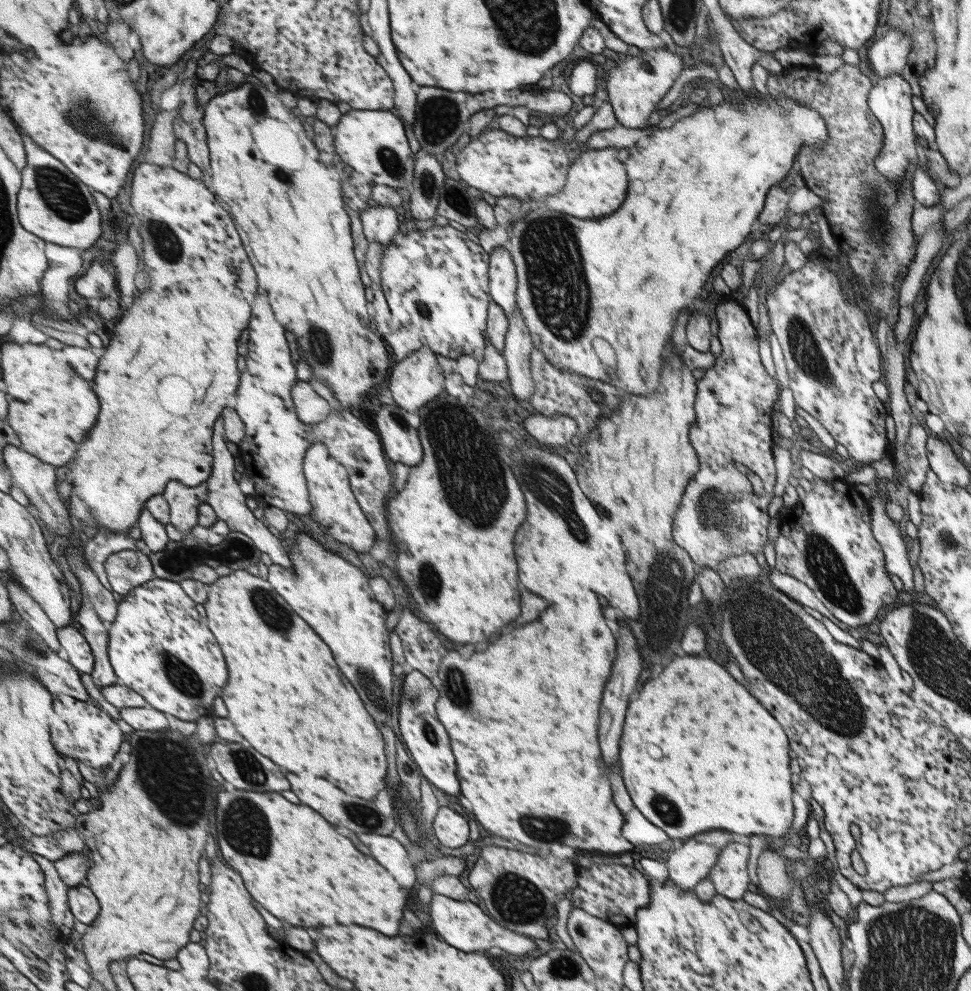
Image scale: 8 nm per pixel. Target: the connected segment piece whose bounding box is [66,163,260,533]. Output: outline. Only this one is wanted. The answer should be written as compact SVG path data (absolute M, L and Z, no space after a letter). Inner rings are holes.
M156 163L140 164L132 177L134 178L134 188L132 188L134 210L140 214L140 218L144 222L142 236L146 240L146 262L148 262L148 270L154 280L154 286L152 286L152 292L144 292L144 296L141 293L140 298L133 299L132 307L128 307L127 313L124 311L122 322L118 324L118 330L114 336L114 342L108 348L106 356L102 358L100 374L96 380L98 394L102 394L102 406L104 406L102 422L98 422L98 430L94 430L94 434L90 434L86 444L80 444L82 458L78 458L78 462L72 462L66 467L67 469L72 468L66 473L66 479L82 493L83 500L90 506L98 521L99 529L108 529L115 533L126 533L136 526L147 508L147 502L155 496L164 495L170 482L180 481L185 485L197 487L204 485L205 481L209 481L213 477L215 469L214 439L217 422L221 420L223 412L233 405L237 392L241 388L243 372L238 364L240 336L244 334L244 330L249 330L253 321L254 304L252 302L256 302L258 290L260 290L258 272L256 272L254 264L250 262L250 256L242 242L242 236L236 228L236 221L232 218L233 214L222 206L222 202L218 200L218 194L210 190L207 184L204 184L204 180L198 181L172 166L160 166Z

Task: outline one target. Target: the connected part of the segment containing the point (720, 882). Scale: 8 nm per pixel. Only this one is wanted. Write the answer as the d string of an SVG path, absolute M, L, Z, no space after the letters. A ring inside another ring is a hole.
M734 841L721 850L717 863L711 868L708 876L709 880L714 883L717 893L734 900L743 898L750 886L749 870L747 869L749 855L749 846Z

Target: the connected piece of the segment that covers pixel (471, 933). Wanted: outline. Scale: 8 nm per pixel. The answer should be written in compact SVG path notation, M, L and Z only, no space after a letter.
M433 893L430 901L430 914L434 930L444 938L446 944L450 944L458 950L482 952L482 950L490 950L490 948L496 946L496 948L500 947L510 954L525 955L537 948L530 937L512 932L510 929L500 926L492 917L486 915L475 899L454 900L443 894Z

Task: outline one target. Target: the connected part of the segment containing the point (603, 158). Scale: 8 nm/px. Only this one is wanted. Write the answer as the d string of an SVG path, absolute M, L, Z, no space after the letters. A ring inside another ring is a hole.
M604 148L602 150L590 149L589 151L576 151L572 156L571 168L565 184L566 194L558 194L558 198L550 198L548 209L558 210L562 214L572 217L602 218L624 204L628 193L628 172L626 160L629 158L628 149Z

